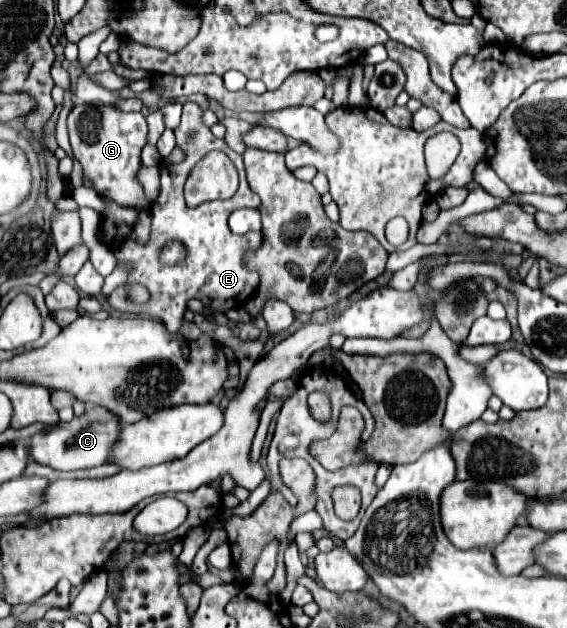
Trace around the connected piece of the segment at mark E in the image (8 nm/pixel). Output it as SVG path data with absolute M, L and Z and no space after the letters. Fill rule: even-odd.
M193 102L183 104L181 124L175 130L175 136L177 136L177 146L183 148L187 158L181 164L167 164L167 162L159 164L159 170L161 170L161 194L155 200L155 204L151 206L153 222L151 222L149 240L145 244L123 242L117 248L113 248L113 254L117 258L117 266L129 268L131 282L145 284L149 288L149 292L151 292L151 300L147 304L143 304L143 306L129 304L125 300L125 286L115 288L111 292L111 296L109 296L109 304L115 310L131 314L131 316L155 318L155 320L163 322L165 328L171 334L175 334L179 330L189 298L197 298L207 308L211 308L213 312L221 312L221 314L225 314L227 310L239 306L247 298L251 298L257 292L259 274L249 270L247 264L243 262L243 258L245 258L245 252L259 250L259 246L263 244L263 234L261 232L249 232L245 236L237 236L227 226L227 218L229 218L229 214L233 210L247 208L247 206L259 208L261 198L255 192L251 192L251 188L247 184L243 158L239 154L235 154L233 150L229 150L225 140L215 138L211 134L211 130L201 124L201 108L197 104L193 104ZM211 150L223 150L233 160L233 164L235 164L235 168L239 172L239 190L231 200L213 200L213 202L203 202L197 208L187 208L185 200L183 200L185 180L187 180L189 172L195 168L195 164L205 154L209 154ZM173 240L177 240L177 242L181 242L185 246L187 258L183 262L179 262L179 264L163 264L159 260L161 248L167 242L173 242Z

